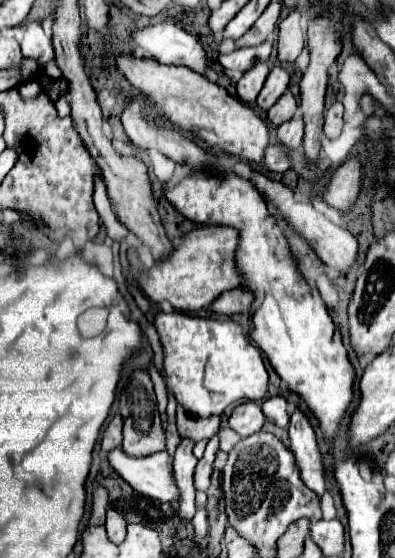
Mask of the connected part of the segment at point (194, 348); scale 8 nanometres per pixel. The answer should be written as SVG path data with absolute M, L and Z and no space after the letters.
M159 312L155 326L165 350L165 382L177 402L197 418L221 414L227 406L243 400L267 398L269 374L259 348L233 320L195 318L183 312Z

